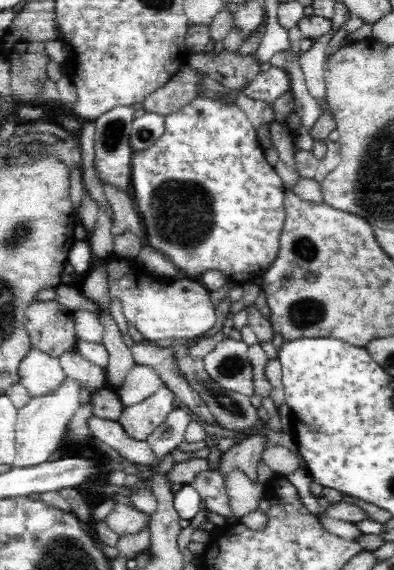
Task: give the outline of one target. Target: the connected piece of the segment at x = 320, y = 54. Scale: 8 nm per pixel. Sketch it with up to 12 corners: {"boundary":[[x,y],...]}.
{"boundary":[[328,31],[300,56],[308,91],[319,103],[326,98],[324,53]]}

